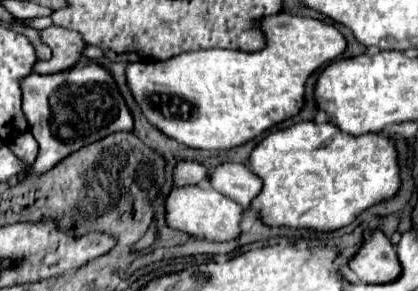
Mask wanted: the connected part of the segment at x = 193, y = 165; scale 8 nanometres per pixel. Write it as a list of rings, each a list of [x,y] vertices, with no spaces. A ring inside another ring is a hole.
[[[179,162],[175,166],[175,186],[189,186],[189,184],[203,184],[207,182],[209,170],[199,162]]]

